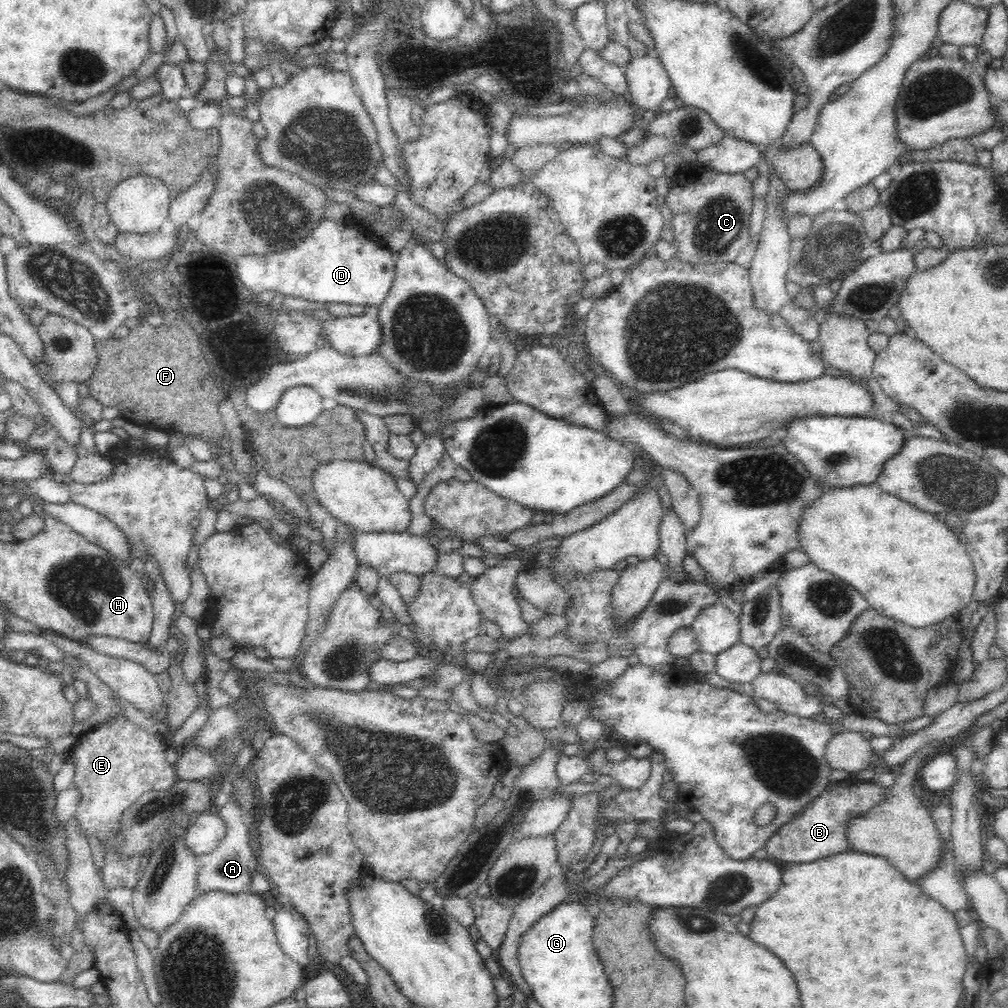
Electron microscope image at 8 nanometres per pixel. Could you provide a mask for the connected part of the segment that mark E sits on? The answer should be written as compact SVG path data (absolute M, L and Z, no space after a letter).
M131 721L108 722L78 737L68 759L74 763L74 784L82 792L75 819L80 834L96 836L104 848L104 865L98 870L108 890L137 885L140 855L122 860L113 854L117 840L111 840L111 830L135 800L146 791L168 790L178 780L175 764L166 750L161 735L148 734Z

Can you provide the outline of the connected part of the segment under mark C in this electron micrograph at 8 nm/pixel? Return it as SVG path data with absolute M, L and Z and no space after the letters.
M698 162L685 163L681 171L673 176L671 189L664 196L664 204L673 214L673 243L677 246L676 257L689 261L691 264L716 264L718 262L733 262L743 248L750 242L750 214L754 206L752 181L746 178L744 172L728 174L710 169L704 169Z

